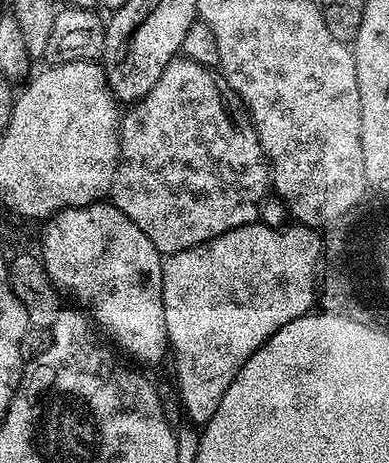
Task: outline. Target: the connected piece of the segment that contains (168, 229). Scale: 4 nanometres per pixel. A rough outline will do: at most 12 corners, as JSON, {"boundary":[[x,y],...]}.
{"boundary":[[214,71],[124,111],[111,201],[163,256],[260,219],[271,167]]}

